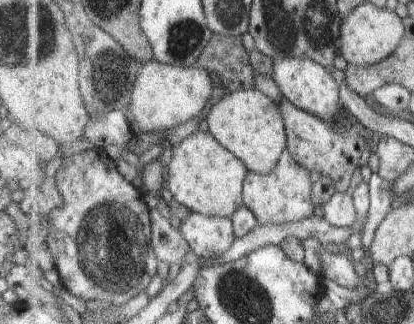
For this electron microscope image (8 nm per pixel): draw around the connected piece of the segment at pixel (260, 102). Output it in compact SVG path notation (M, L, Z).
M259 88L227 95L210 109L207 120L212 134L257 173L272 174L290 147L290 133L280 104Z

